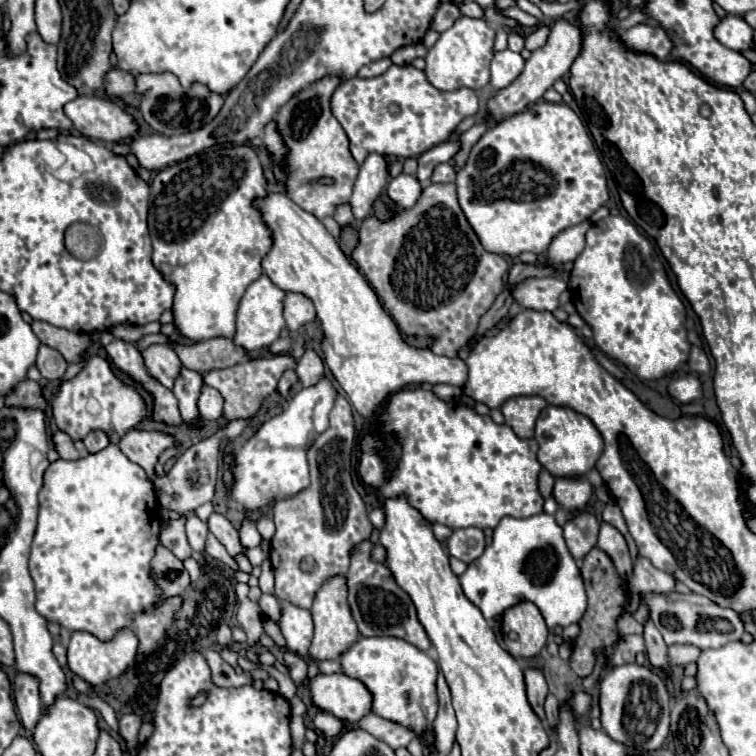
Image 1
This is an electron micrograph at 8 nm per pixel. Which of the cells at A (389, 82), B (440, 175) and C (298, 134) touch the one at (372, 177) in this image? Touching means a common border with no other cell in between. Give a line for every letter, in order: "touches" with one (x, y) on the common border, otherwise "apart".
A: touches (371, 153)
B: apart
C: touches (354, 184)

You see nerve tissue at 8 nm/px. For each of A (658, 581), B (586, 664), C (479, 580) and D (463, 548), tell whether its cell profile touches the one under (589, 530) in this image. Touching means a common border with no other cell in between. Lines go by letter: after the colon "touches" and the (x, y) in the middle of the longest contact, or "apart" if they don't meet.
A: apart
B: touches (587, 553)
C: touches (567, 547)
D: apart

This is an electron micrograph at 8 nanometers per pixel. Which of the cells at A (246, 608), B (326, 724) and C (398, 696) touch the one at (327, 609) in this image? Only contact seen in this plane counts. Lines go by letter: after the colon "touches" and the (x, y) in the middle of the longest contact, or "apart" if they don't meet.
A: apart
B: apart
C: touches (349, 647)

